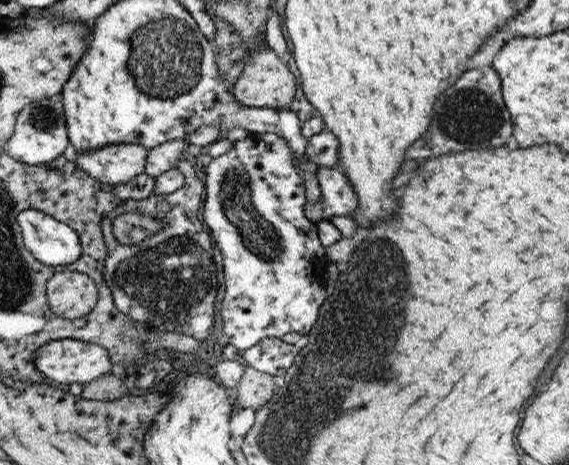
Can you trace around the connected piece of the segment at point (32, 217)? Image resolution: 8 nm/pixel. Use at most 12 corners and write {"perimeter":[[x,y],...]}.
{"perimeter":[[36,209],[18,213],[22,241],[44,265],[82,257],[80,236]]}

